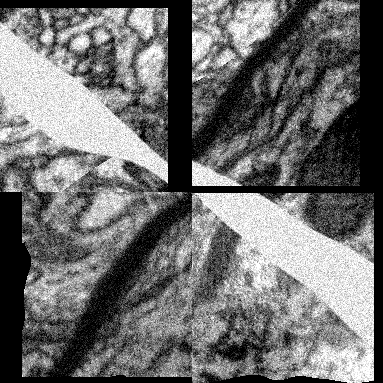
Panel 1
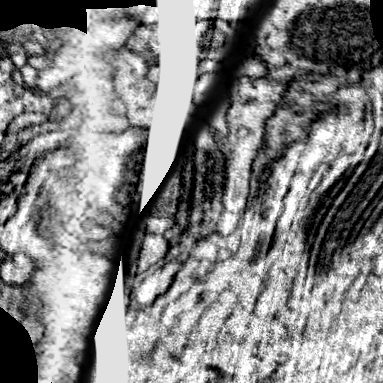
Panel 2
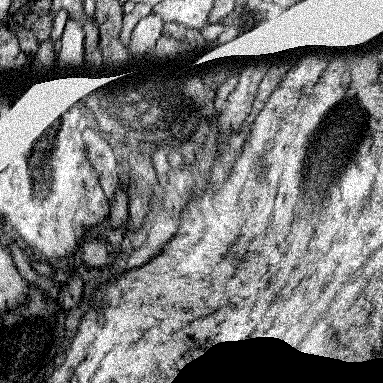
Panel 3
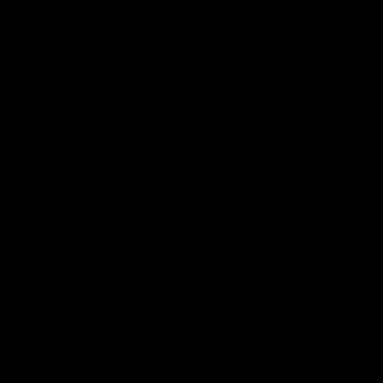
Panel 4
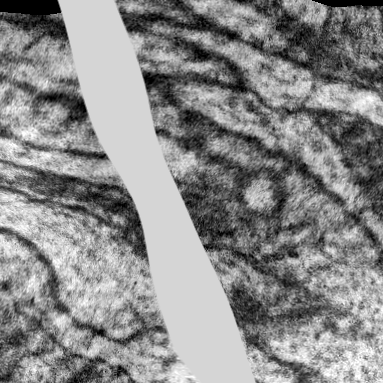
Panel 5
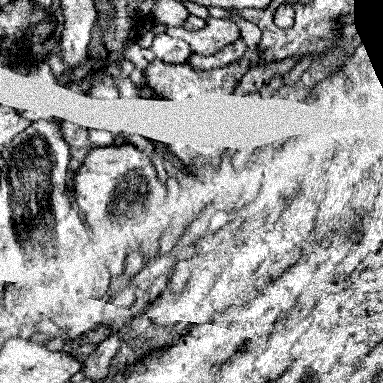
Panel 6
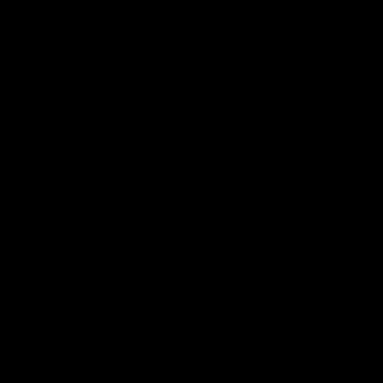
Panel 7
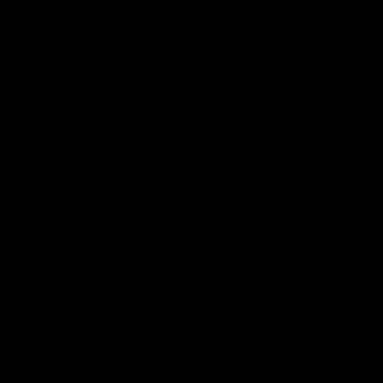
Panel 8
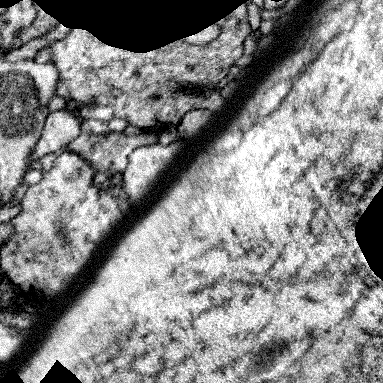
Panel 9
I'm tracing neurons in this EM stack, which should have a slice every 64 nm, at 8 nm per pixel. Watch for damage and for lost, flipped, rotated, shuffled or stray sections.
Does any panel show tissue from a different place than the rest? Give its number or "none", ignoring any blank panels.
5

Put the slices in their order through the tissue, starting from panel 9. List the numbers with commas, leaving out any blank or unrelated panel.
9, 6, 3, 2, 1

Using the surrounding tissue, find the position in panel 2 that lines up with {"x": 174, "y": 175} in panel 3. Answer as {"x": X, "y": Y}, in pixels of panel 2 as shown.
{"x": 187, "y": 226}

